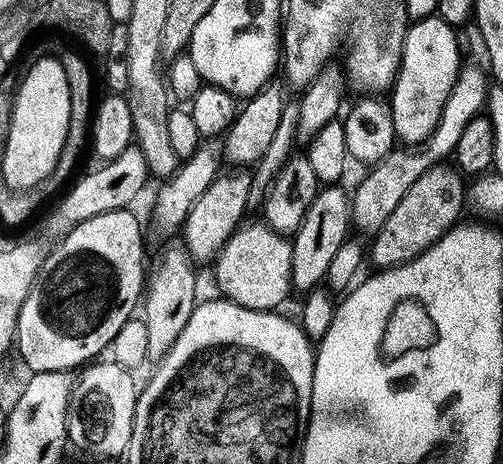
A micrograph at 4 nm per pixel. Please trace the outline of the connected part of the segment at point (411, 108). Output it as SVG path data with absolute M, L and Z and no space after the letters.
M439 16L422 18L409 25L400 57L400 70L390 90L394 132L401 143L424 142L434 132L436 123L430 118L428 122L428 106L443 106L446 88L452 87L460 75L462 59L456 34L457 31Z

